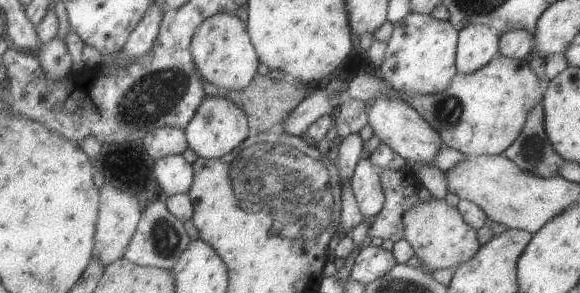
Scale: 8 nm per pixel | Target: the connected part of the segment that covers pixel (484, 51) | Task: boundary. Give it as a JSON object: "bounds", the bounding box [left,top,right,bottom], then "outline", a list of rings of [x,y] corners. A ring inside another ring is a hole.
{"bounds":[458,25,499,74],"outline":[[[469,25],[460,31],[458,72],[469,74],[484,67],[499,52],[499,34],[485,25]]]}

